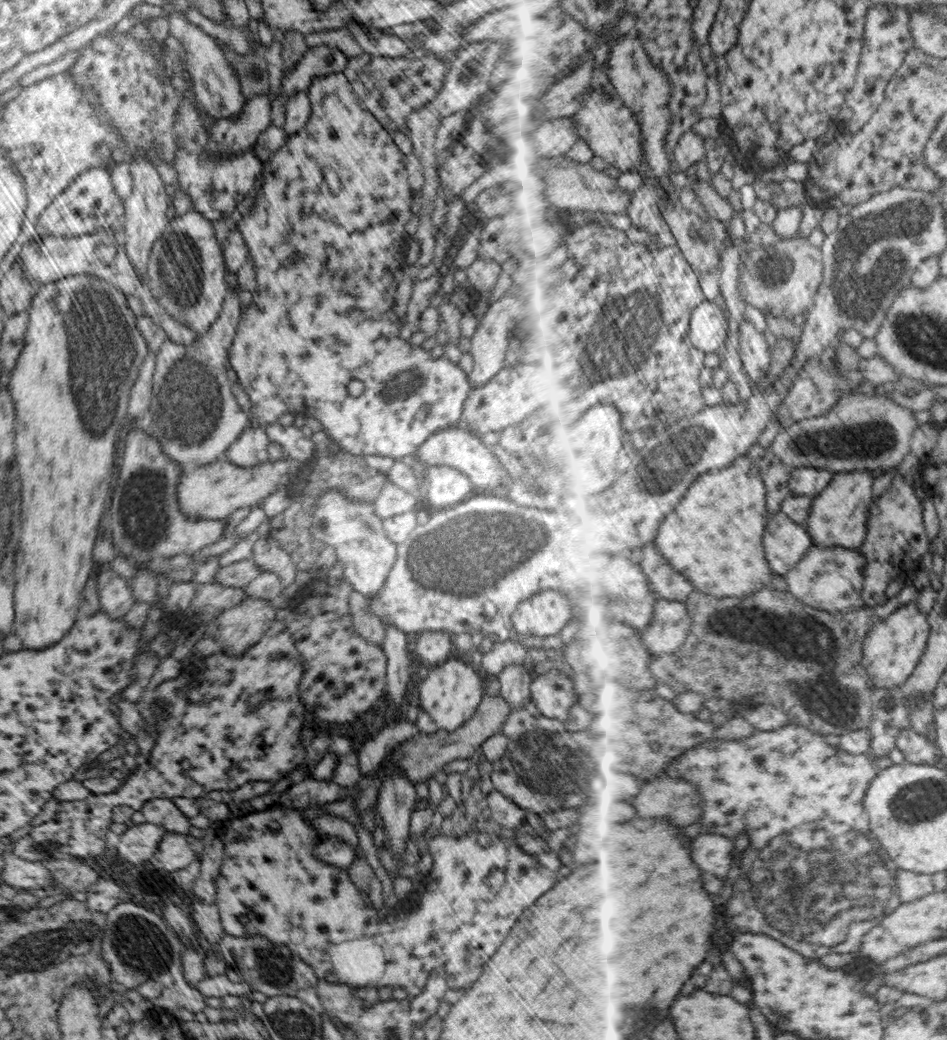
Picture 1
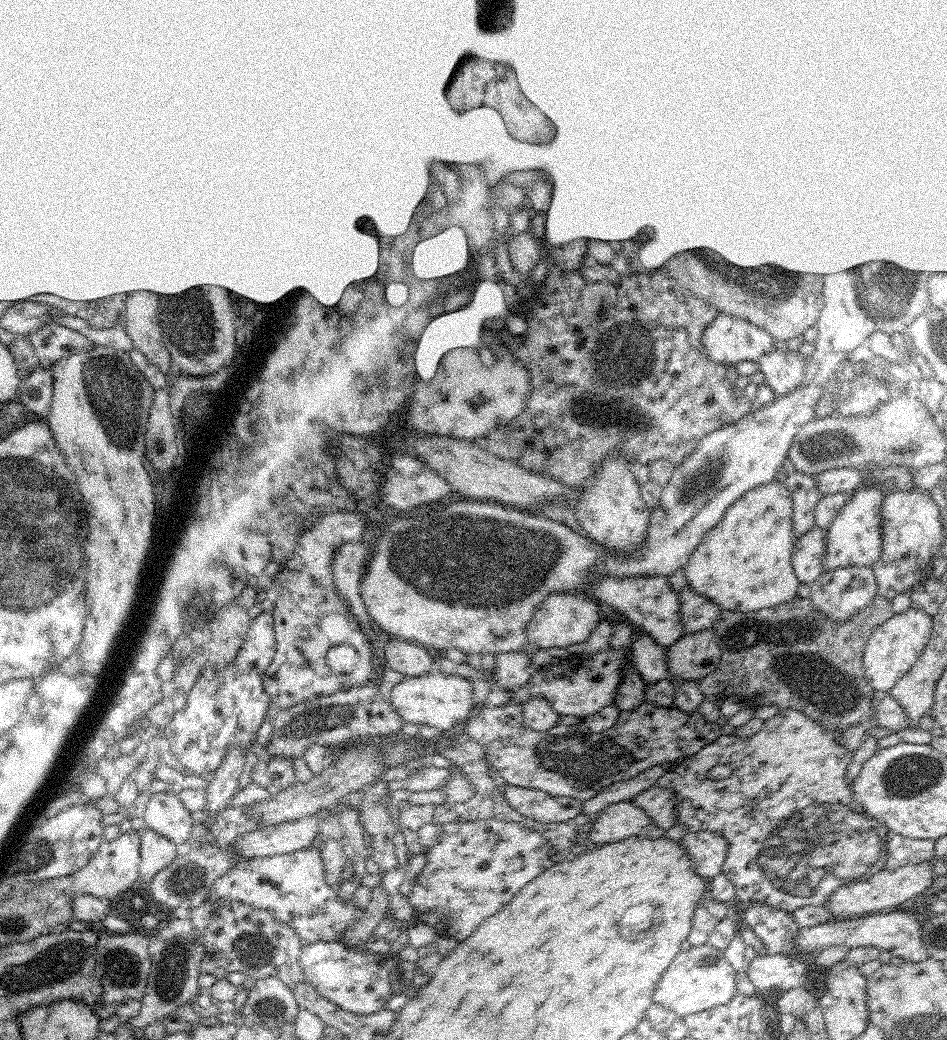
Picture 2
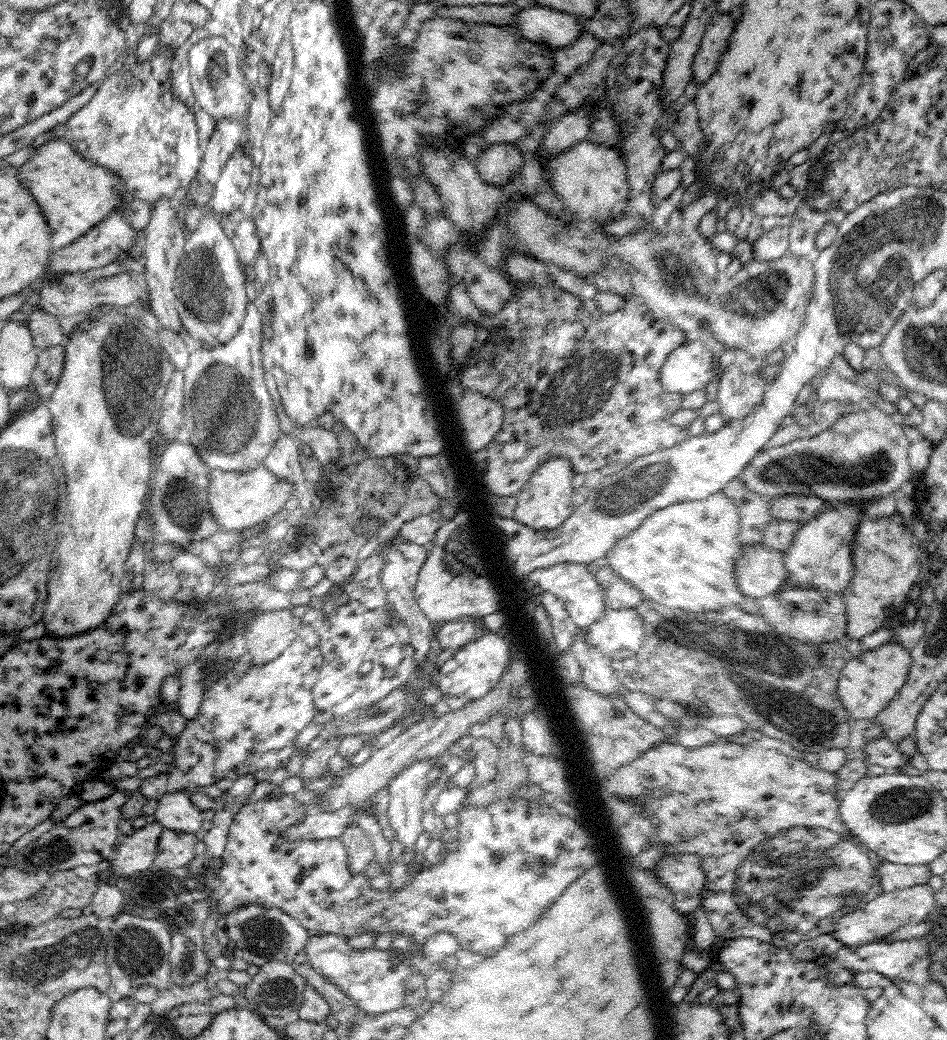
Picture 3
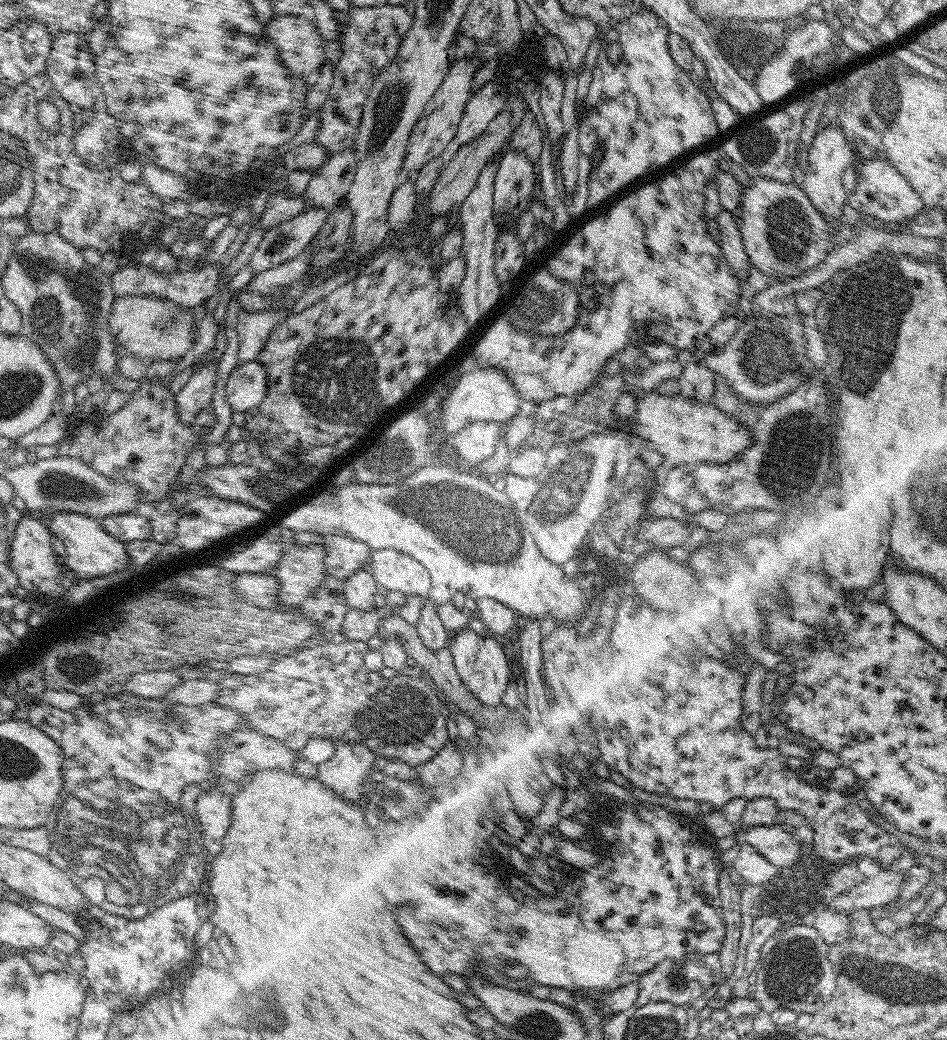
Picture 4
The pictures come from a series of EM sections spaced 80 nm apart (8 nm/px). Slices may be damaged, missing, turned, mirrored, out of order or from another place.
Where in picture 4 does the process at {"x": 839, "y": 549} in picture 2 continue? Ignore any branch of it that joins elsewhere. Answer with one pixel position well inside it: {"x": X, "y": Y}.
{"x": 93, "y": 553}

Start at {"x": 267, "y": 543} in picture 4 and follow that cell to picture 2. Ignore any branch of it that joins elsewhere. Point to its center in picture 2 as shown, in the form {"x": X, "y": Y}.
{"x": 699, "y": 615}

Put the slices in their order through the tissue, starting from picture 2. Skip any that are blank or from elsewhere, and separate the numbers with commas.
2, 3, 1, 4

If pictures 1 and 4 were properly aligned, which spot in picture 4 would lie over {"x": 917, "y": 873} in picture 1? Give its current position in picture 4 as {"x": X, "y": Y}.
{"x": 28, "y": 829}

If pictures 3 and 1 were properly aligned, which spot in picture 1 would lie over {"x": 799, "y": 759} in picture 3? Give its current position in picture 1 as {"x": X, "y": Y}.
{"x": 822, "y": 747}

